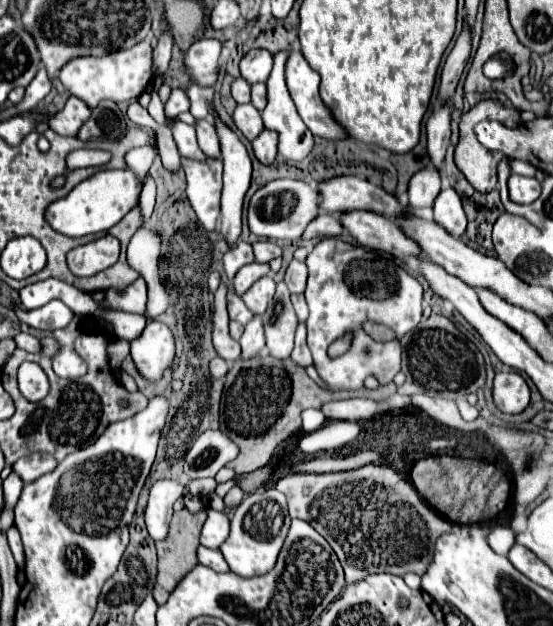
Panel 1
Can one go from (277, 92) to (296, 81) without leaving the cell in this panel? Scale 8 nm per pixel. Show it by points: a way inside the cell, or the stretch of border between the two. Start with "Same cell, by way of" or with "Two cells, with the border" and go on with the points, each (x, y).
Two cells, with the border (286, 54), (286, 86), (296, 105), (297, 113), (314, 137)

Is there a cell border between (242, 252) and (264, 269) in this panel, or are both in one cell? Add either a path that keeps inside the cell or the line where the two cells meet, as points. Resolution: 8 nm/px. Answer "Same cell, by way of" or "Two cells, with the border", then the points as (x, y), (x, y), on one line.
Two cells, with the border (232, 281), (234, 281), (235, 275), (238, 274), (238, 272), (244, 266), (246, 266), (246, 264), (251, 264), (255, 261)

